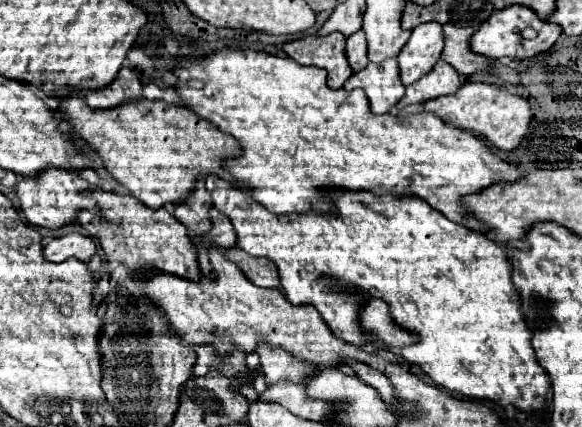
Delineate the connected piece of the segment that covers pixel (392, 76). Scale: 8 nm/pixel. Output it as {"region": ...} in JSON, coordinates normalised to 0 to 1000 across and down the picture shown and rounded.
{"region":[[[677,136],[653,150],[632,145],[632,155],[598,183],[591,197],[595,211],[622,206],[636,234],[643,267],[663,267],[680,248],[694,225],[694,197],[687,187],[687,159]]]}

